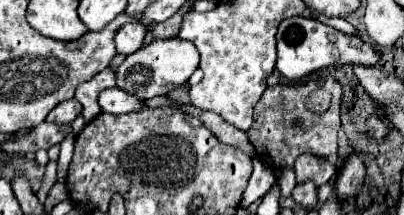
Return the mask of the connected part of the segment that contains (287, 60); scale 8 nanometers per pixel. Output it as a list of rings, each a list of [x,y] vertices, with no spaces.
[[[296,16],[296,18],[288,18],[280,24],[278,34],[278,62],[276,62],[276,70],[280,74],[284,74],[288,80],[302,80],[308,74],[322,70],[322,68],[338,68],[338,66],[374,66],[376,60],[380,58],[380,54],[366,42],[362,42],[360,38],[348,38],[346,34],[342,34],[340,30],[326,26],[314,18],[306,18],[306,16]]]

